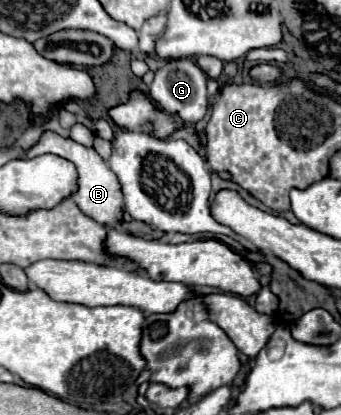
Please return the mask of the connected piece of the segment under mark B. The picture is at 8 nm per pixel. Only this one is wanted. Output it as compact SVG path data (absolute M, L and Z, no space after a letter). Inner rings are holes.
M45 133L39 143L35 143L29 151L27 157L33 159L37 155L57 155L67 161L71 161L77 167L77 191L71 195L71 199L77 203L77 207L97 223L101 223L105 229L119 229L123 225L123 215L125 215L125 199L121 195L121 185L119 179L113 175L113 171L107 167L107 163L95 153L95 149L83 147L71 139L63 139L57 133Z

